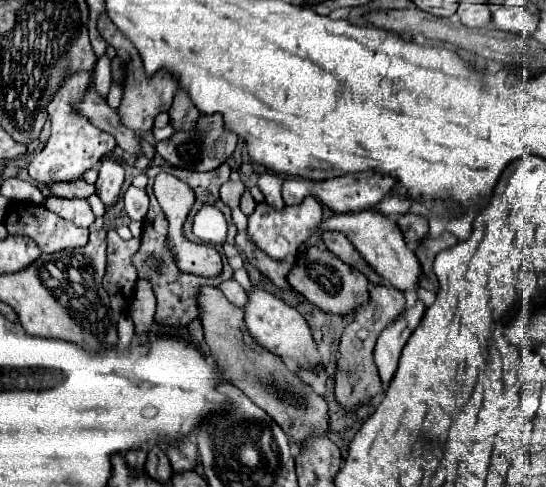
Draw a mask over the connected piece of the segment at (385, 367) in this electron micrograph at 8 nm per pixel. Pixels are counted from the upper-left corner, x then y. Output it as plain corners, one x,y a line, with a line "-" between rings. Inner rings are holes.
417,299
415,307
411,309
407,307
405,313
401,313
401,317
397,317
391,325
385,327
385,331
381,331
377,345
375,345
375,365
379,369
383,387
387,387
387,381
393,377
401,351
407,339
411,337
413,329
419,325
423,313
425,313
425,305
421,299

